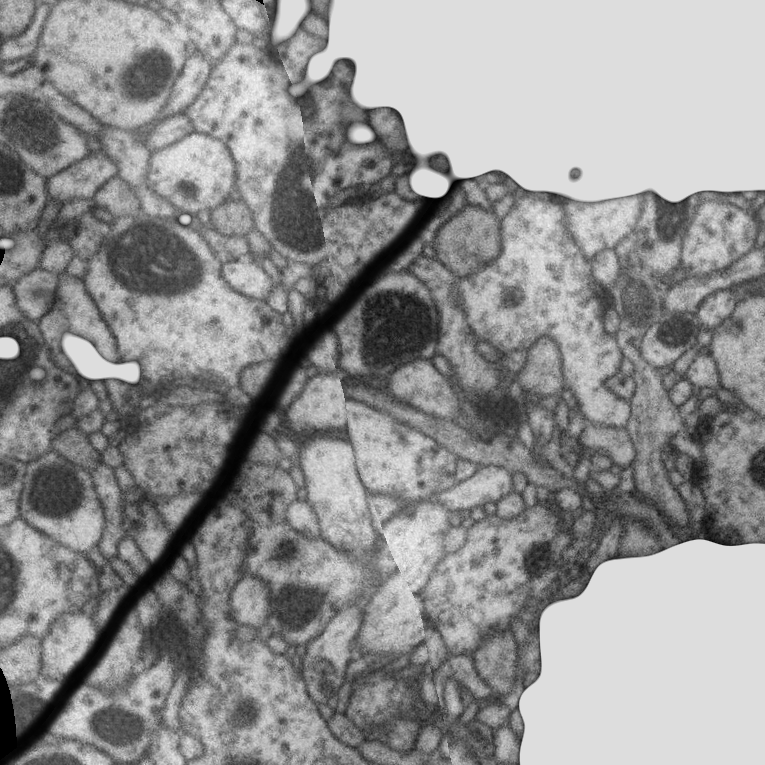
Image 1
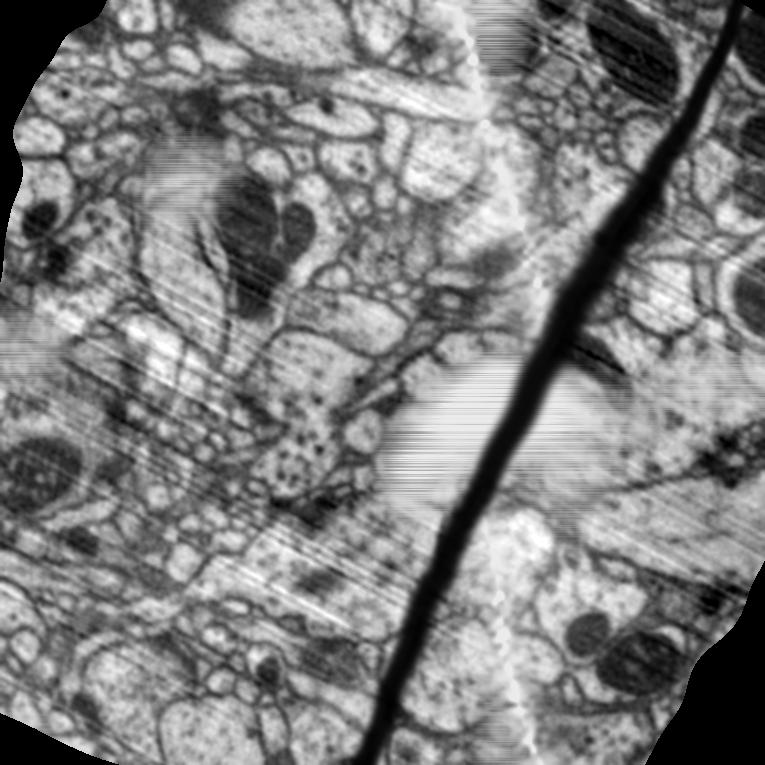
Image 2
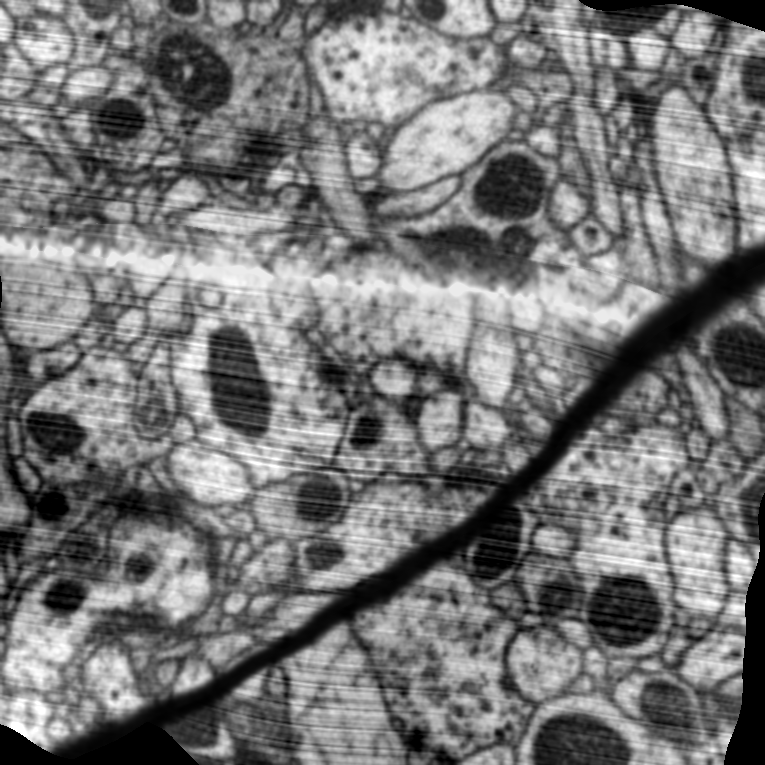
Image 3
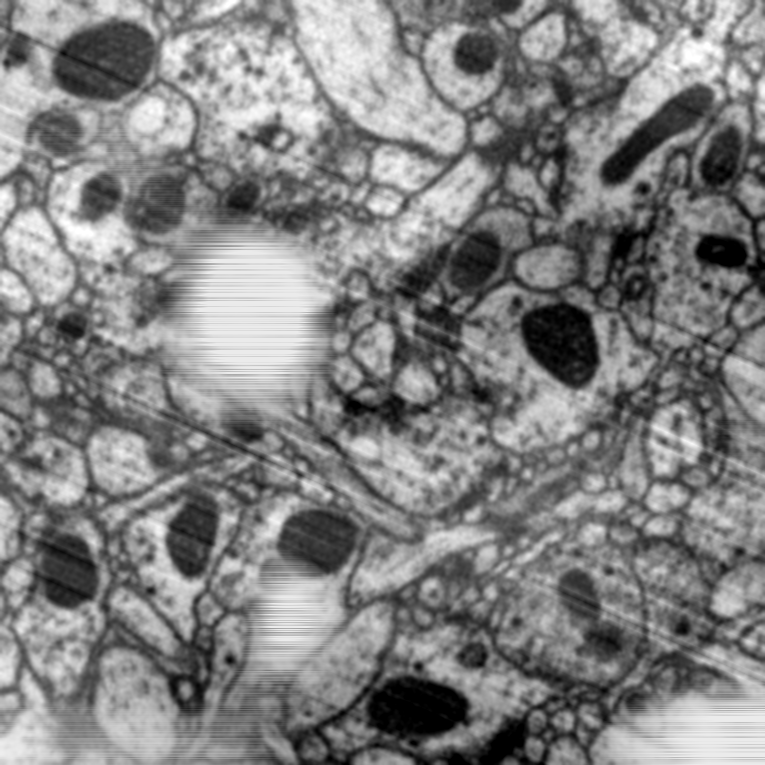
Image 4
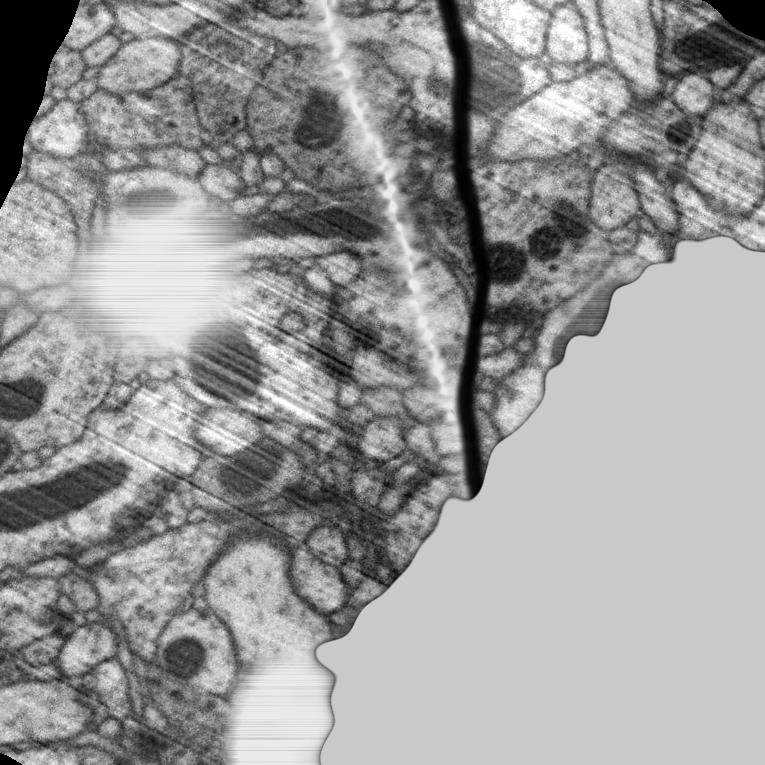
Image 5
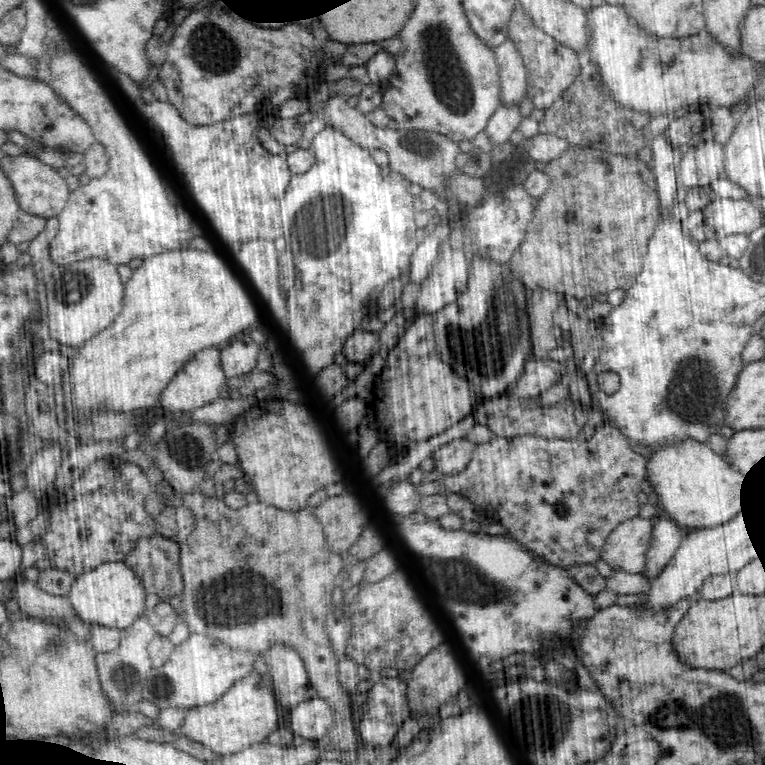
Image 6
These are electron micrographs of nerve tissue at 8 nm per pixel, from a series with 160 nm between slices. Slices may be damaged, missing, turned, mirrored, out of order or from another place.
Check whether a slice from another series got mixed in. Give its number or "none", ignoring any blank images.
none

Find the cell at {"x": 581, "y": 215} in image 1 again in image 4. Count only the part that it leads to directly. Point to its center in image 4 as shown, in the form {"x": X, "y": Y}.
{"x": 544, "y": 268}

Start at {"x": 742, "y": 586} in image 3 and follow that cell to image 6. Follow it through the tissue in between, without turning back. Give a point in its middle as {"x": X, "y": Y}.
{"x": 311, "y": 718}

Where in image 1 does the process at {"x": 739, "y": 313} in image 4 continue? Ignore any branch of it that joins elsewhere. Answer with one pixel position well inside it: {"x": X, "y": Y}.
{"x": 714, "y": 309}

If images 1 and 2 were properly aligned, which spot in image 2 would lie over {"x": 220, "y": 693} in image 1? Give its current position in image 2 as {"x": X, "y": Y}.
{"x": 214, "y": 111}

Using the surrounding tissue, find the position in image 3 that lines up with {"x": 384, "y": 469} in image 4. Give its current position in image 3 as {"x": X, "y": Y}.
{"x": 445, "y": 310}

